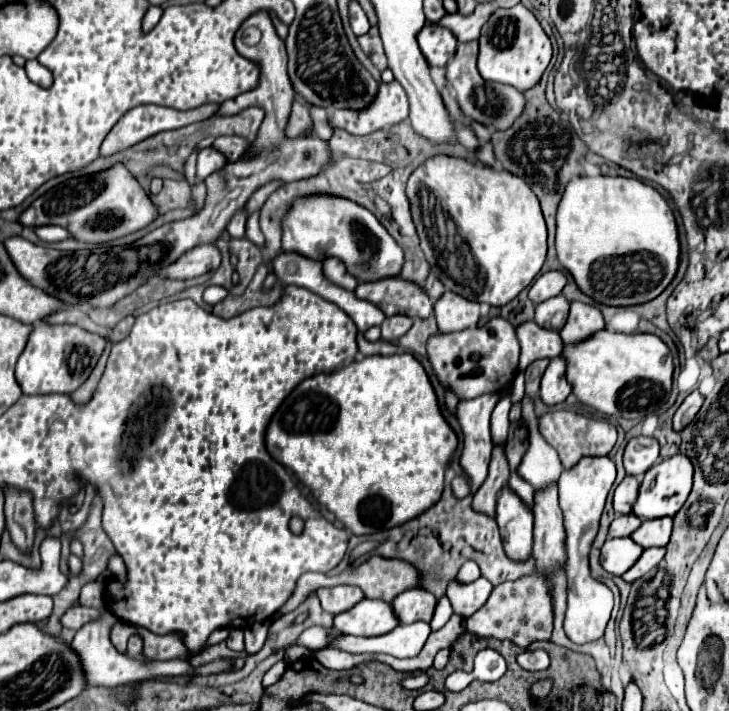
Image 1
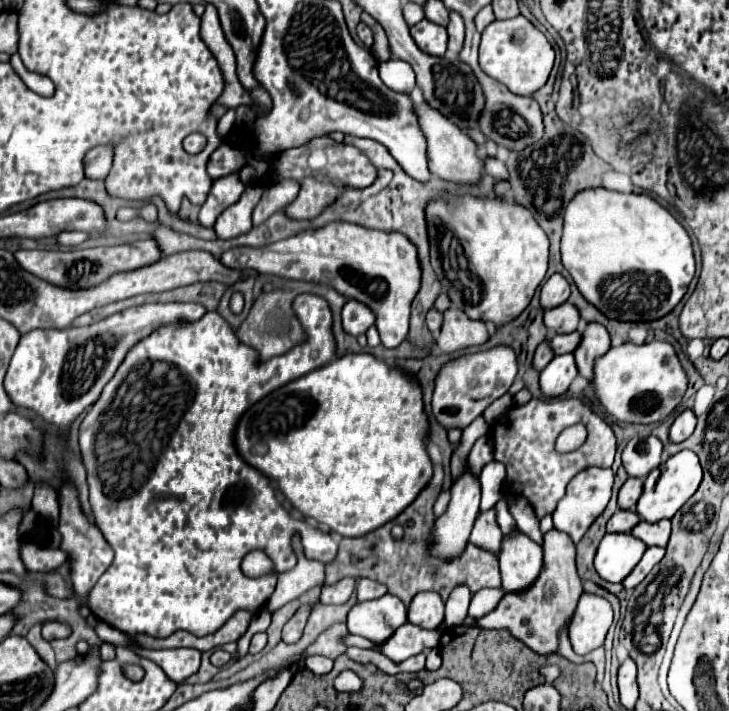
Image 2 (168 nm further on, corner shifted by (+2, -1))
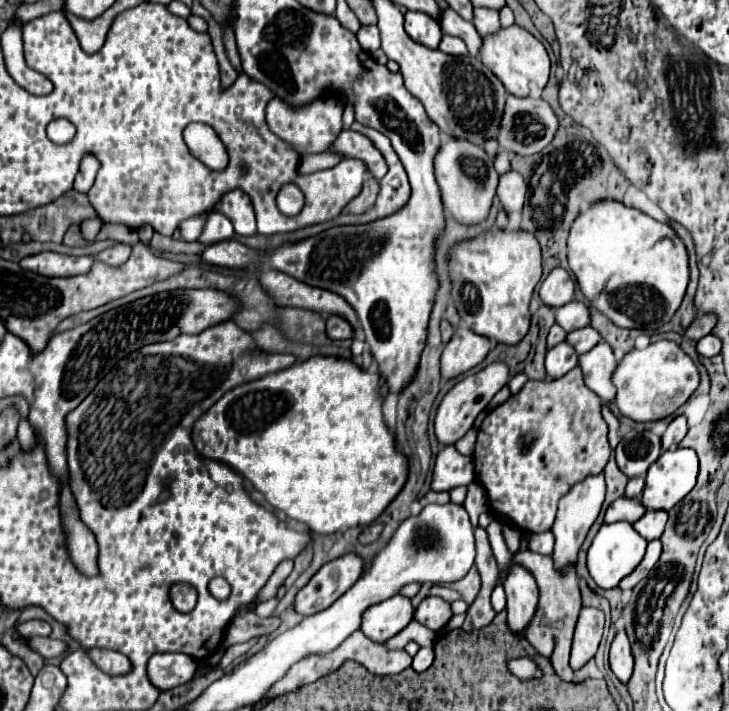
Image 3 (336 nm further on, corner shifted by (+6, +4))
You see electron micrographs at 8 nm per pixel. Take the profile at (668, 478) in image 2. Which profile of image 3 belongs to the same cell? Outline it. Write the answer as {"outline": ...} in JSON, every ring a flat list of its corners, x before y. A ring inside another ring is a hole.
{"outline":[[694,449,664,451,646,475,646,487,642,493,642,505,646,509,670,511,672,505,682,501,698,477,698,457]]}

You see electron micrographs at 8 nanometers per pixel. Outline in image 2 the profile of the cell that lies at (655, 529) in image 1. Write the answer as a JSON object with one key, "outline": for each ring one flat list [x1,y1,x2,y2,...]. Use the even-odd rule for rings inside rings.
{"outline":[[662,519,654,524,642,520,632,528,632,534,640,538,646,546,666,546,671,534,671,520]]}

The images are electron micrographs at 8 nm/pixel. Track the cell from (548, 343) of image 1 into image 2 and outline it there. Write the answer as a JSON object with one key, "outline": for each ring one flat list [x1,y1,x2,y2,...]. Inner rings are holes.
{"outline":[[576,330,572,334,556,334,550,338,550,344,552,344,552,350,556,354,568,354,568,352,574,352,578,348,578,342,582,340,582,334]]}

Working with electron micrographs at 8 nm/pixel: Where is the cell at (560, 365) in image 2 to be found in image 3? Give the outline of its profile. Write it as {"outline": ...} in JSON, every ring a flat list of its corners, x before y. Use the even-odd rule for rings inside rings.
{"outline":[[566,341,558,343,554,349,546,353,546,375,550,379,566,375,576,365,578,365,578,353,570,345,566,345]]}

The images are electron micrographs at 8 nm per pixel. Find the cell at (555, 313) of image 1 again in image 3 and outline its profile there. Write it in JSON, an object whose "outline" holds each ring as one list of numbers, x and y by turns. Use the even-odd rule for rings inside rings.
{"outline":[[570,301,556,309,556,323,568,333,574,329,580,329,580,327,586,327,590,323,588,307,580,301]]}

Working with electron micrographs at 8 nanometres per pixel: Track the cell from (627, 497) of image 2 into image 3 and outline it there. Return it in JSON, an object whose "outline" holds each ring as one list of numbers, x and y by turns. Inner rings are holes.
{"outline":[[642,477,630,479,628,485,626,485,626,497,628,497,628,499,640,499,642,489,644,489,644,479,642,479]]}

